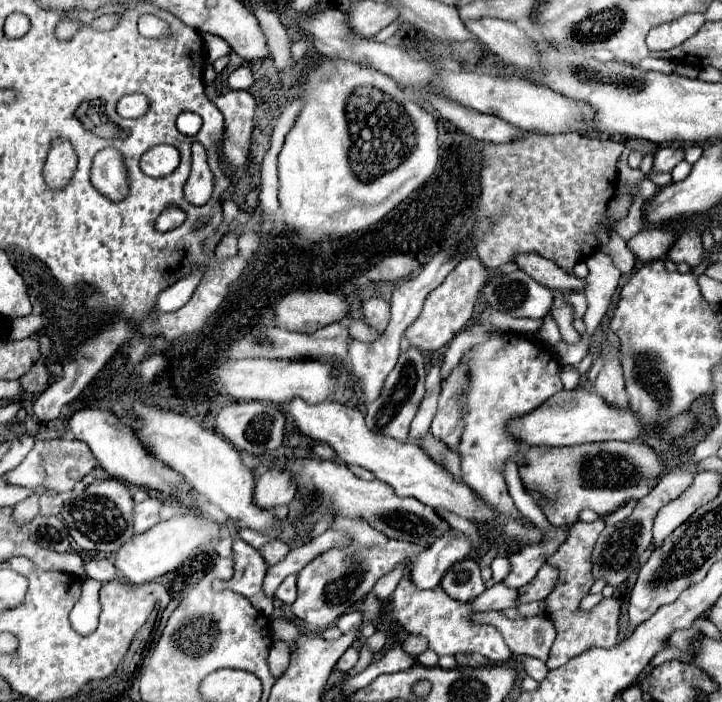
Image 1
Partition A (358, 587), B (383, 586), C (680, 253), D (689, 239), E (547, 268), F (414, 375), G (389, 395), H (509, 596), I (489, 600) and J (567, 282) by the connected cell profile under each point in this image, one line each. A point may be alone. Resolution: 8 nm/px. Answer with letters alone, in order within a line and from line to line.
A
B
C D
E J
F G
H I

